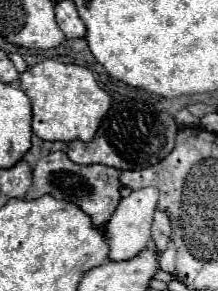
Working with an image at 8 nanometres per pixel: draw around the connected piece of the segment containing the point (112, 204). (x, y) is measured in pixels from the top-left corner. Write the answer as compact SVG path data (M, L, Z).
M51 152L49 156L43 156L37 162L33 170L33 182L25 194L25 200L35 200L49 194L59 200L75 202L91 218L95 228L103 228L121 200L119 174L121 172L117 168L109 168L103 164L79 166L79 164L73 164L65 152Z

